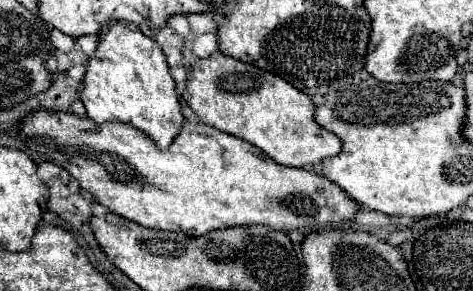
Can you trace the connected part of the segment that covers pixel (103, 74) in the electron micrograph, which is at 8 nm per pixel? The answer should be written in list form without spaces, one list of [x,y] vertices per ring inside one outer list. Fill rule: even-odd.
[[[112,24],[104,34],[98,38],[98,46],[94,54],[88,58],[84,64],[86,72],[82,78],[82,90],[80,90],[80,100],[86,108],[86,116],[94,120],[96,124],[104,122],[126,122],[142,130],[146,136],[150,136],[158,148],[168,148],[170,142],[176,138],[180,132],[184,118],[180,114],[180,102],[174,90],[174,80],[168,74],[168,64],[166,56],[162,54],[162,48],[148,36],[144,36],[140,30],[130,30],[124,24]]]

